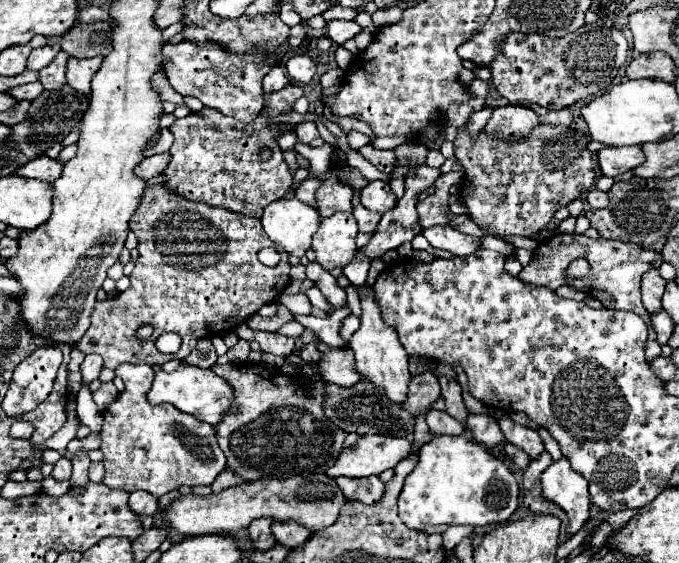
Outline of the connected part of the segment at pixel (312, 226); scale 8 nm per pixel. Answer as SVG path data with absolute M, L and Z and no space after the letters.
M283 197L271 203L261 217L269 239L295 257L303 257L307 253L319 221L319 213L295 197Z

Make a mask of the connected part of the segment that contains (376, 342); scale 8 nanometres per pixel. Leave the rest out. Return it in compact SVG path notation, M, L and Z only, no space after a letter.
M361 287L361 309L363 309L361 327L353 333L349 341L349 347L355 351L355 371L361 375L363 381L369 381L377 385L377 389L385 391L385 395L393 403L403 403L408 394L409 381L411 381L409 355L399 343L397 331L381 321L381 311L375 305L373 289L369 287Z

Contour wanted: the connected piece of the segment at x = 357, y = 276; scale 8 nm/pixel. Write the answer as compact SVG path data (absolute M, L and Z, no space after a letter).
M359 253L348 265L342 269L350 283L355 286L363 286L366 282L372 260Z

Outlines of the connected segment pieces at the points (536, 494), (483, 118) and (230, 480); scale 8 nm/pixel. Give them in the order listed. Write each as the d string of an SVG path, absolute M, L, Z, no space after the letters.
M543 451L537 459L533 459L529 463L529 467L523 473L523 503L525 507L533 513L553 513L561 519L561 531L559 531L559 539L569 539L567 533L567 517L561 511L561 507L553 505L551 501L547 501L542 495L541 473L547 469L547 465L551 463L551 455L547 451Z
M483 107L481 111L471 113L471 117L467 119L467 125L465 125L465 129L469 129L469 135L475 137L477 131L481 131L485 127L485 123L489 121L489 117L491 117L491 109L489 107Z
M223 471L223 473L219 473L217 477L215 477L215 481L213 481L213 491L215 493L219 493L221 489L227 489L227 487L231 487L231 485L237 485L237 483L243 483L239 477L233 477L233 473L231 473L231 477L229 477L229 471Z

